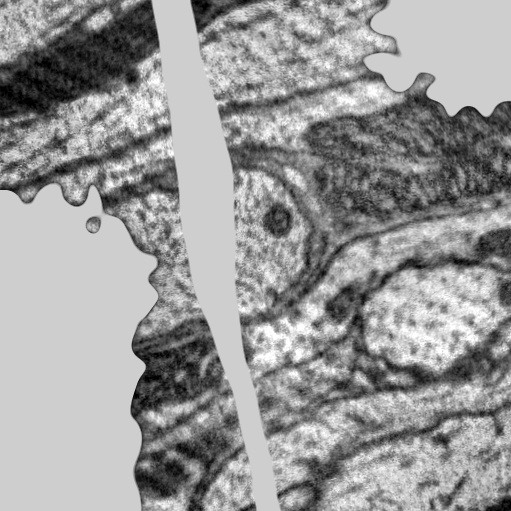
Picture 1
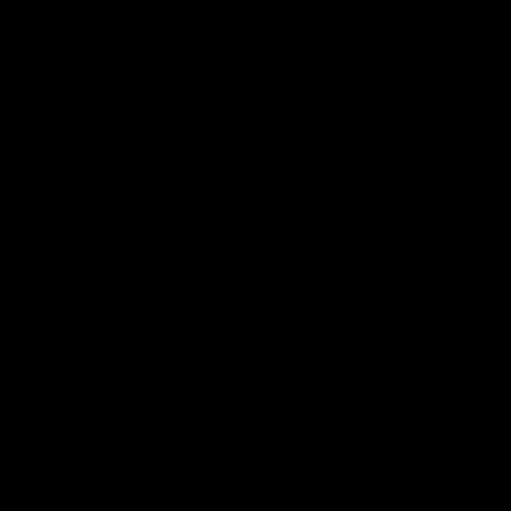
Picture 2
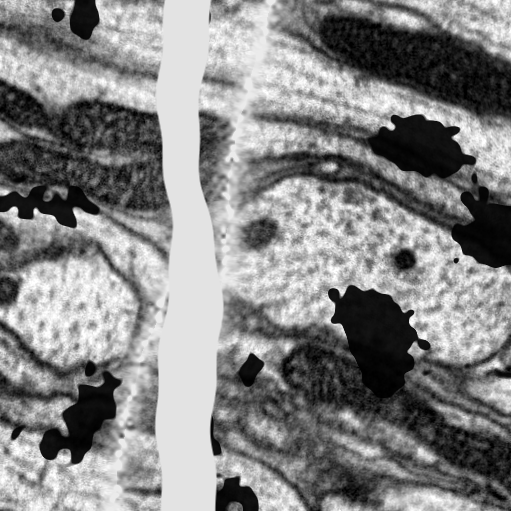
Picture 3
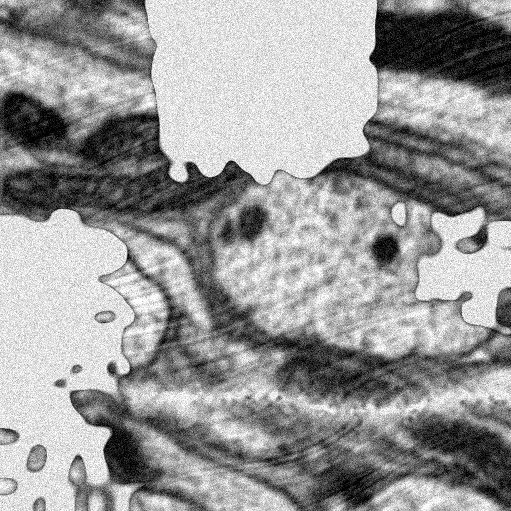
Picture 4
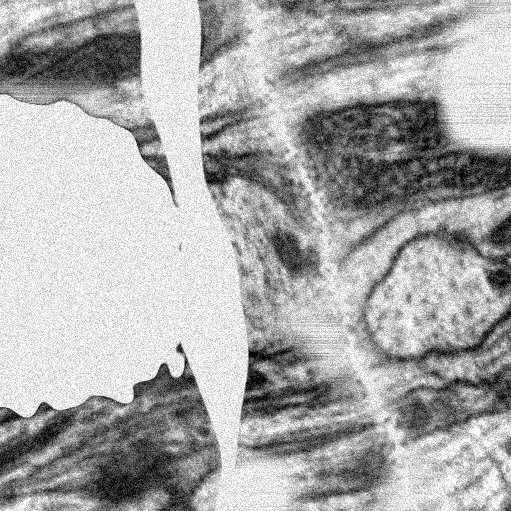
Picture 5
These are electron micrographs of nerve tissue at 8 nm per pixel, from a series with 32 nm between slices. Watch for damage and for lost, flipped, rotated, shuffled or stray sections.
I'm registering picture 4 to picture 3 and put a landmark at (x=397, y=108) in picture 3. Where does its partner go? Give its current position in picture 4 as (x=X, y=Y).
(x=400, y=93)

